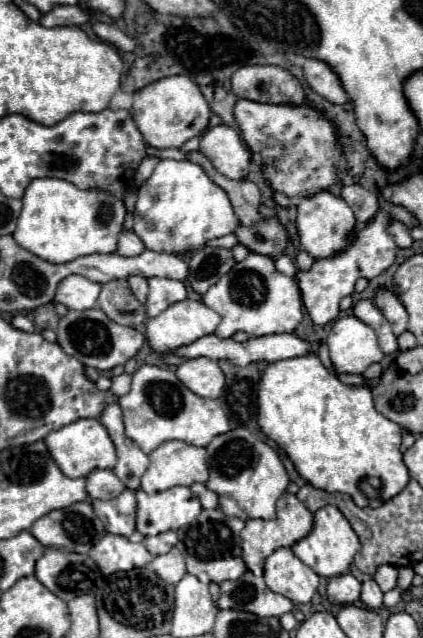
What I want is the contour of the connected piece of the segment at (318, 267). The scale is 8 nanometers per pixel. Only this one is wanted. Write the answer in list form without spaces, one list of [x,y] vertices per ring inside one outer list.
[[[378,211],[378,215],[370,221],[370,225],[356,235],[356,239],[350,243],[346,251],[336,253],[334,257],[328,257],[328,259],[316,259],[310,271],[304,271],[304,273],[298,271],[296,277],[298,277],[300,291],[302,291],[304,307],[308,309],[308,315],[316,325],[326,325],[328,321],[338,317],[340,313],[338,303],[344,295],[354,293],[356,279],[378,277],[382,271],[386,271],[394,263],[398,247],[394,239],[388,235],[386,225],[388,225],[388,213]]]

